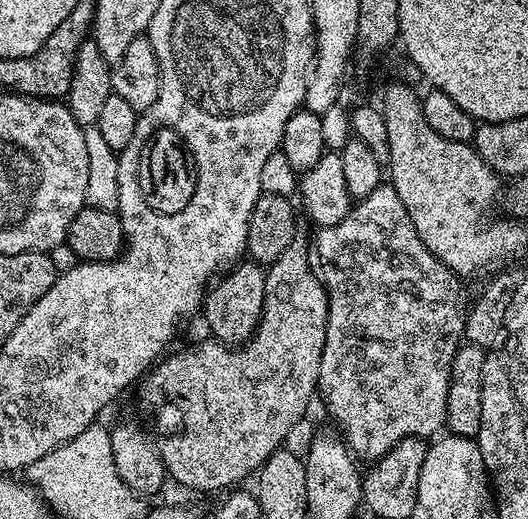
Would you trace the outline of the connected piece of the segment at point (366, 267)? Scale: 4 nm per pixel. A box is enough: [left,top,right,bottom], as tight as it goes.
[312,182,466,462]

